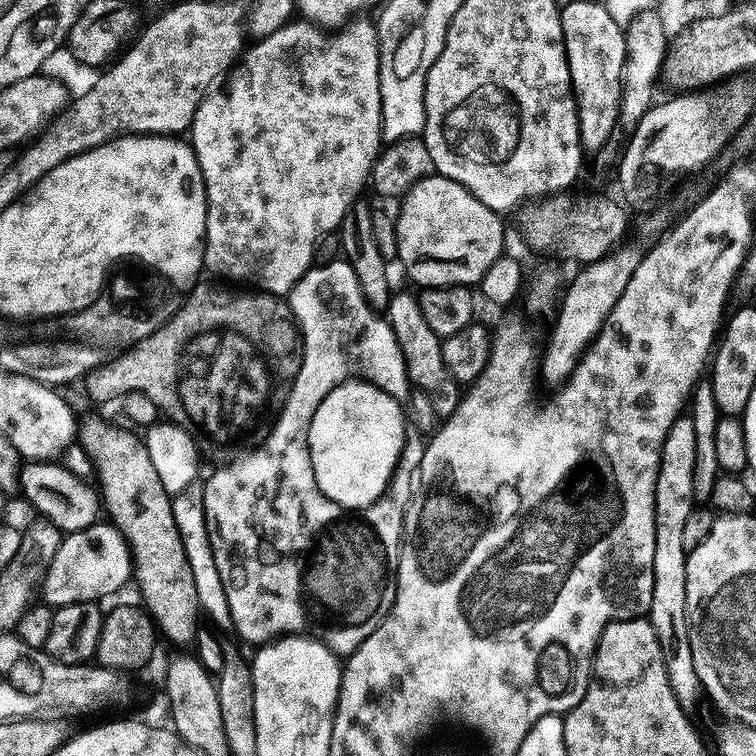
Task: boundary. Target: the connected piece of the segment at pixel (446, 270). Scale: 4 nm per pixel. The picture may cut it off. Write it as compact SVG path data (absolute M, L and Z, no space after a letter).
M439 174L422 178L399 201L400 213L395 213L398 234L399 263L404 263L408 276L414 283L426 288L462 288L479 285L490 266L505 255L505 231L501 213L490 210L490 206L478 199L469 188Z

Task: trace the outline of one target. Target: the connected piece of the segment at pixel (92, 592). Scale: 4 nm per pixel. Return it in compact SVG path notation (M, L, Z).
M97 522L80 532L67 533L61 539L62 552L62 604L103 601L103 596L112 596L128 579L134 576L134 552L120 529L111 522Z

